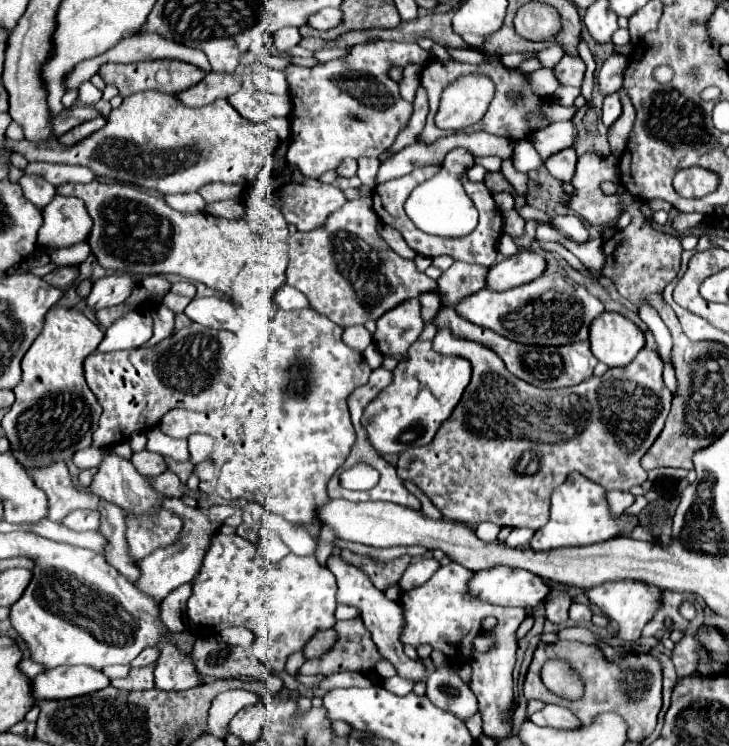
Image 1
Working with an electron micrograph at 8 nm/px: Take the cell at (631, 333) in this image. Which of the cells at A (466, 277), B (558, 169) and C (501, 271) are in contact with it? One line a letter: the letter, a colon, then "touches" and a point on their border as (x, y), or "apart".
A: apart
B: apart
C: apart

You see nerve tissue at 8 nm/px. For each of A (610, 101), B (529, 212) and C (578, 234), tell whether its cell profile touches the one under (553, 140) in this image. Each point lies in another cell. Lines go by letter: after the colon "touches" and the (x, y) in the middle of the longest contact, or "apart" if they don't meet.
A: apart
B: apart
C: apart

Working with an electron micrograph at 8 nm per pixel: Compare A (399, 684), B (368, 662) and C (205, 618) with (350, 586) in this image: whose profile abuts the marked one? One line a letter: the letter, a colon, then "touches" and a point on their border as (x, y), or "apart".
A: touches (406, 678)
B: touches (371, 637)
C: touches (335, 579)

